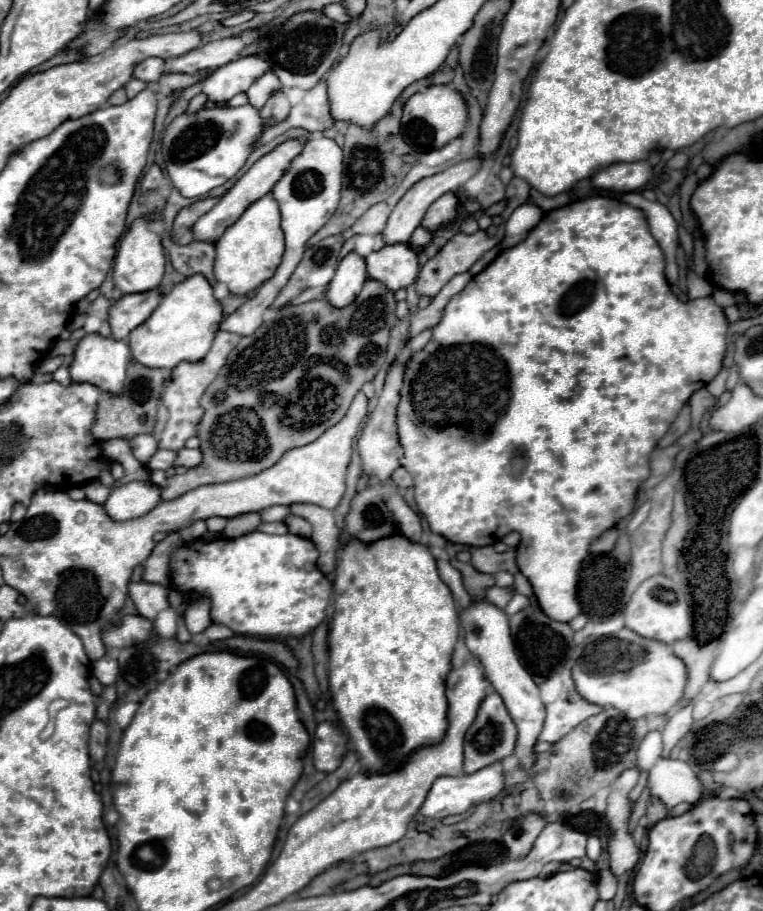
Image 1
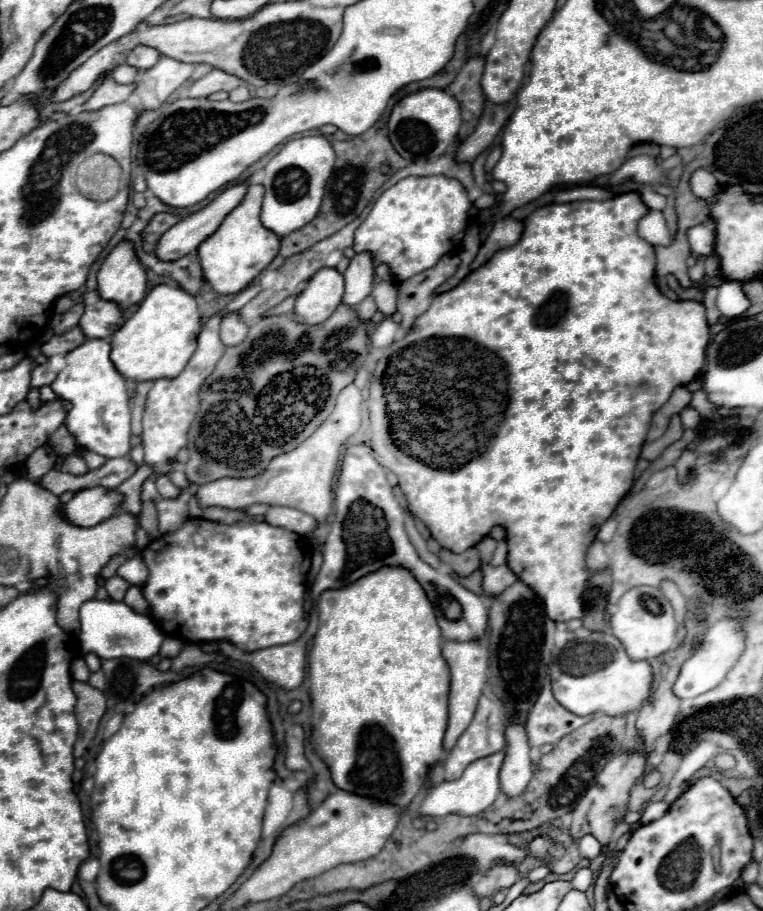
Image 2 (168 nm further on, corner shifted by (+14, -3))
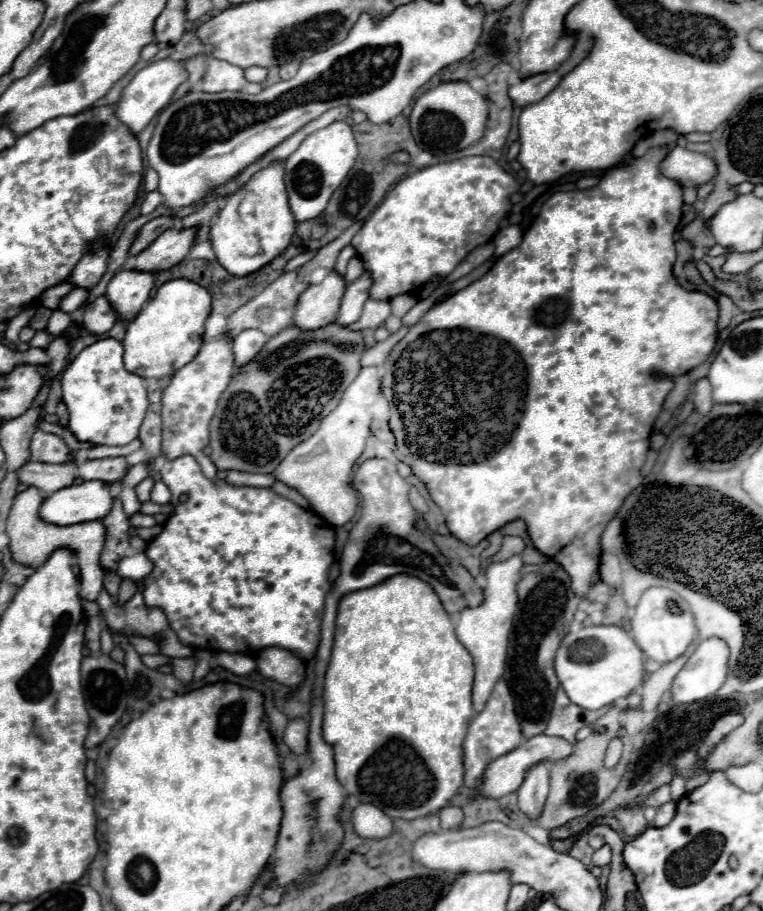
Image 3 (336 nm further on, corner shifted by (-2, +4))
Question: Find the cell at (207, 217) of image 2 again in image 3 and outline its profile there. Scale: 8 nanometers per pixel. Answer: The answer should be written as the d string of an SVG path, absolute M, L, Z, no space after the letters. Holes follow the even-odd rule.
M168 229L164 231L154 245L140 251L132 263L132 269L136 271L148 271L158 273L172 269L178 265L194 247L194 235L196 229Z

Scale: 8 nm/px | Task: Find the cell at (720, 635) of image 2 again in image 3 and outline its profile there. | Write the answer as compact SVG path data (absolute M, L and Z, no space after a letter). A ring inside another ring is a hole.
M722 639L702 641L670 687L672 701L694 703L714 695L728 675L728 645Z

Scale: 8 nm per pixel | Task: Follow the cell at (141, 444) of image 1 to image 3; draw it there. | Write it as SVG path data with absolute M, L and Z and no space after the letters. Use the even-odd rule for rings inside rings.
M100 339L72 359L72 363L62 373L62 401L68 407L68 429L78 441L88 441L94 445L128 445L138 437L144 413L148 409L148 397L144 379L126 371L122 363L122 343L116 339Z

